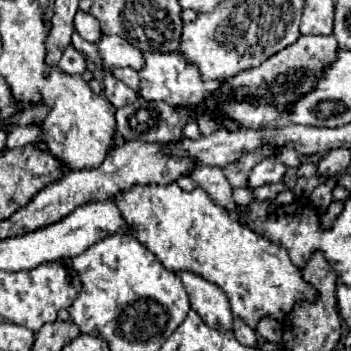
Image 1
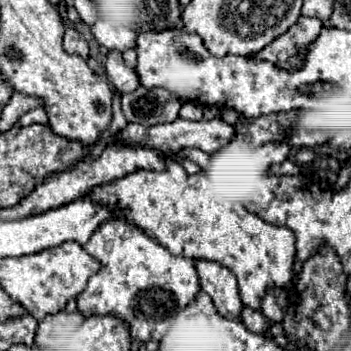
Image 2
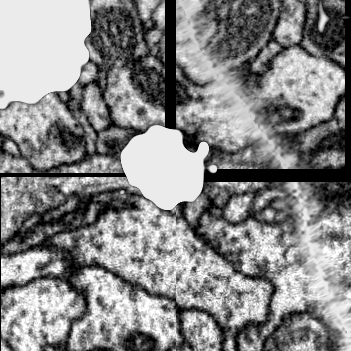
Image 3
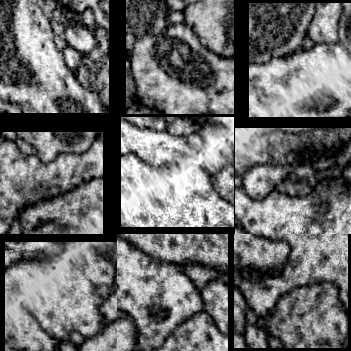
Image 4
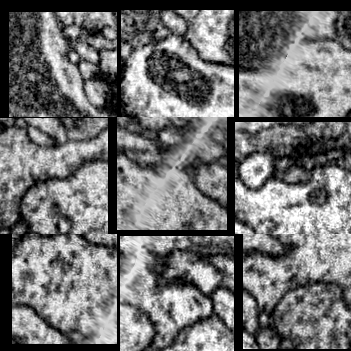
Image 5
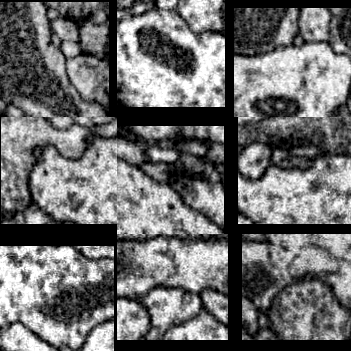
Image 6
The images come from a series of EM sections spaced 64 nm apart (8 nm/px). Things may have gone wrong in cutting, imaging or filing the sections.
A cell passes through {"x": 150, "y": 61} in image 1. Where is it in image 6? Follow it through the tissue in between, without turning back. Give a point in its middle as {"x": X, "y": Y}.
{"x": 154, "y": 64}

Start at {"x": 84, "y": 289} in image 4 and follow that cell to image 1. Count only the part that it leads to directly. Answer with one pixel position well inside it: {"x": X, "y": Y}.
{"x": 32, "y": 299}

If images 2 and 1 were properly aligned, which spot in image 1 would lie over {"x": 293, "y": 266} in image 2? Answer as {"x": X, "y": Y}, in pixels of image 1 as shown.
{"x": 287, "y": 283}

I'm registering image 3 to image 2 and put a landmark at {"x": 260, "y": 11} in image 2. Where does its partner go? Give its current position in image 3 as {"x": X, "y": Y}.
{"x": 231, "y": 36}

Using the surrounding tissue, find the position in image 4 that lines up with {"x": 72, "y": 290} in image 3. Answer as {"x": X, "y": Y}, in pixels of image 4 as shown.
{"x": 96, "y": 268}

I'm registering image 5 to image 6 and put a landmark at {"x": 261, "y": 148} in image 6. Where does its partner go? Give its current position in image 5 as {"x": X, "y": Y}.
{"x": 261, "y": 156}

